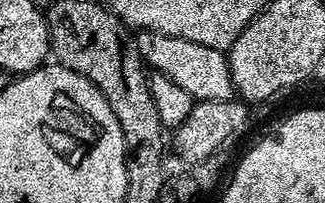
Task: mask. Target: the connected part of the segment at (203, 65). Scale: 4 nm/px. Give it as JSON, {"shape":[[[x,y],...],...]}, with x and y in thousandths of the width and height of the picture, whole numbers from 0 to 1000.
{"shape":[[[483,153],[415,158],[425,261],[446,315],[471,355],[517,379],[557,438],[572,438],[594,498],[692,502],[717,483],[720,433],[702,355],[698,266],[671,241],[646,241],[634,222],[609,222],[597,202],[572,202],[560,182],[502,172]]]}

